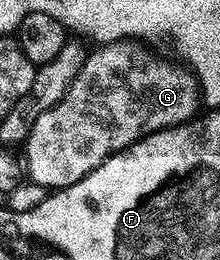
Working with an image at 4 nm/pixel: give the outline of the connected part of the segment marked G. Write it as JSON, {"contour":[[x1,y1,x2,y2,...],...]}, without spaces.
{"contour":[[131,42,102,44,86,55,67,94,63,94,63,98,55,102,51,110,39,114,35,126,31,126,31,134,23,145,23,172,30,181,46,190,66,188,79,182,79,178,91,174,91,170,100,166,107,157,129,148,136,140,142,140,152,132,183,124,198,115,199,92,196,81,186,69,175,68,163,60,155,60,139,48,142,47]]}

